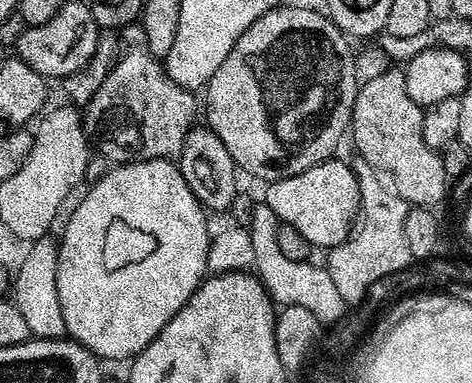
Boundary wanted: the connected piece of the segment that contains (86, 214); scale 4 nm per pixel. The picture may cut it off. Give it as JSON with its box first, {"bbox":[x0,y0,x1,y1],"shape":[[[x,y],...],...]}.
{"bbox":[57,158,211,360],"shape":[[[152,158],[142,162],[123,162],[114,165],[85,195],[81,203],[69,214],[65,222],[65,231],[59,234],[57,243],[57,255],[59,256],[59,268],[57,269],[57,283],[59,284],[59,304],[63,307],[63,320],[65,321],[65,332],[68,337],[81,346],[86,346],[91,353],[97,355],[98,359],[105,358],[126,358],[132,360],[141,353],[155,336],[187,304],[187,300],[197,287],[201,285],[207,274],[207,252],[211,241],[211,229],[205,223],[206,211],[201,201],[187,188],[187,180],[183,180],[180,169],[168,158]]]}

